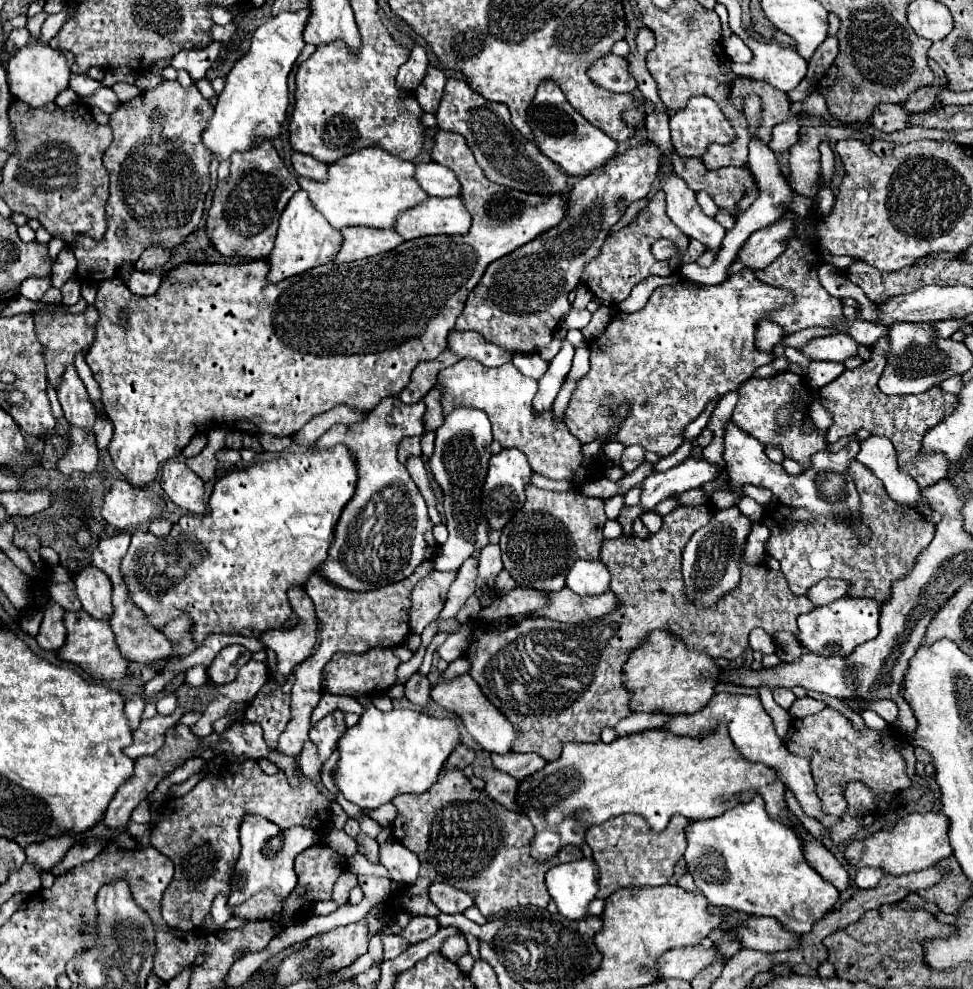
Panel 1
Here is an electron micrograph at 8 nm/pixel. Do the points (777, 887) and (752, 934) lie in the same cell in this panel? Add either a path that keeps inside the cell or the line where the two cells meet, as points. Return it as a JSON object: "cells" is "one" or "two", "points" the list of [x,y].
{"cells":"two","points":[[751,916],[757,915],[776,918],[779,922],[783,923],[783,926],[787,930],[798,932],[800,935]]}

